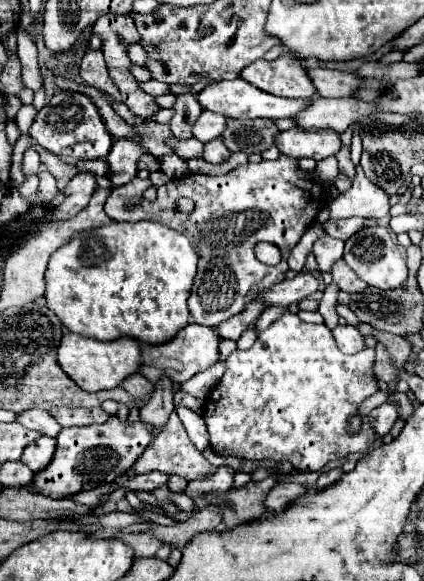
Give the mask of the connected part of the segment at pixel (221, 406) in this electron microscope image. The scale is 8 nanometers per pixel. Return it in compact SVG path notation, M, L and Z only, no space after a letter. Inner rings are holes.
M285 311L247 351L233 351L227 359L227 371L209 393L205 403L205 423L211 435L211 449L221 457L237 457L249 461L289 461L301 471L321 471L329 461L347 457L351 453L367 451L375 433L371 431L369 417L363 419L363 427L357 435L347 431L347 421L359 415L359 405L377 393L377 379L373 373L375 349L363 349L355 355L345 355L337 349L333 333L325 325L311 325L301 321L295 313Z

